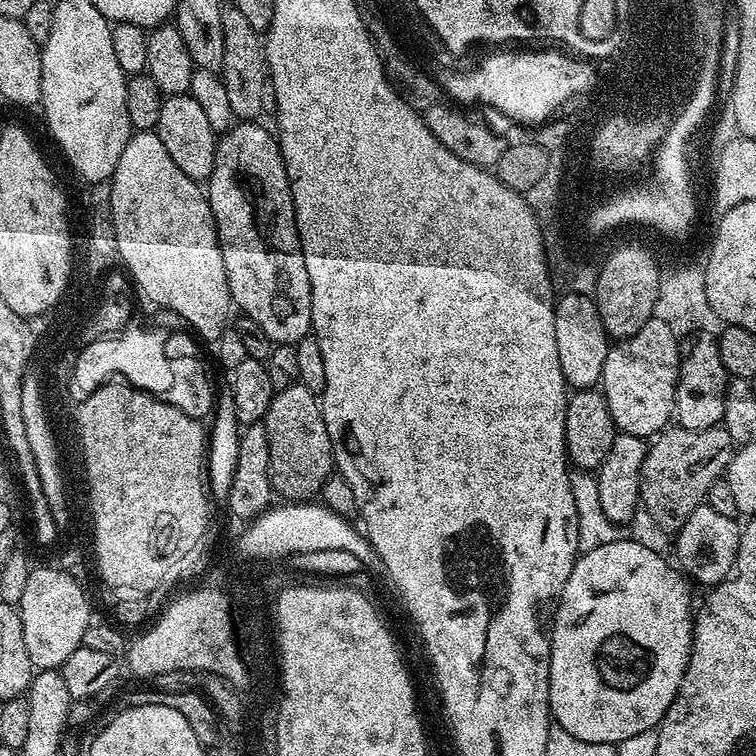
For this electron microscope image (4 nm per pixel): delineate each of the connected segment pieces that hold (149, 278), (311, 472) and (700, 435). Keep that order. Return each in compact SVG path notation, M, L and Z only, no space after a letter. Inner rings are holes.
M155 131L136 132L129 138L126 150L122 150L122 158L118 158L110 187L116 250L119 259L122 262L124 259L129 272L127 275L134 281L135 287L144 291L146 299L181 316L202 339L219 341L226 330L227 324L224 323L228 320L228 311L233 311L234 305L205 189L197 181L186 178L186 174L174 166L174 158L166 154L166 146L162 146Z
M297 383L276 392L263 418L269 439L269 478L272 491L284 502L311 501L319 497L320 487L333 475L332 443L326 430L324 409L317 393Z
M669 426L659 433L649 443L646 462L642 462L640 475L640 502L643 511L664 532L675 534L681 526L694 514L694 510L705 503L709 486L715 480L721 479L728 471L728 464L734 453L734 442L728 431L722 426L707 428L706 430L686 430L679 426Z

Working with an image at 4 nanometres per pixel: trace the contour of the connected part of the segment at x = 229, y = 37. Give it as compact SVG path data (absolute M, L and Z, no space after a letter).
M228 6L225 7L222 13L222 43L223 57L219 73L224 77L226 94L230 101L230 110L234 110L237 121L255 121L259 117L256 115L264 108L264 88L266 92L266 85L269 83L268 70L264 63L264 45L261 33L256 32L254 26L250 26L250 22L246 22L246 14L242 14L237 8Z

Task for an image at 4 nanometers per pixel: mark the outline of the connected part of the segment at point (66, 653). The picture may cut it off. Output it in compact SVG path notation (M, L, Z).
M36 572L32 580L26 581L26 591L18 607L33 669L58 670L74 650L82 647L86 626L94 620L88 598L87 591L68 580L68 576L60 576L60 572Z

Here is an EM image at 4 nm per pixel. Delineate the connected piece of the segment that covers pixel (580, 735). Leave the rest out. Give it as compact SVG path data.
M621 538L606 546L598 546L598 550L580 552L577 555L574 570L570 570L570 578L560 592L559 601L555 605L554 615L550 620L552 649L548 675L548 711L556 726L566 730L574 738L581 739L582 742L618 745L626 738L634 738L634 734L642 734L659 725L660 719L666 714L666 710L670 710L678 694L678 686L682 686L682 678L686 674L688 665L688 655L692 652L694 607L692 608L692 592L688 589L687 583L689 584L689 581L679 567L671 568L654 549L647 548L636 540Z

